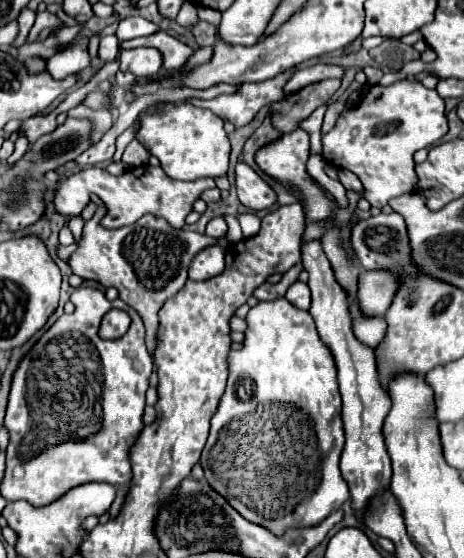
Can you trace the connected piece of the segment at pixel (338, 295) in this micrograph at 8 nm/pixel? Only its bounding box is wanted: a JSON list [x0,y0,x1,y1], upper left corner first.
[301,240,391,518]

